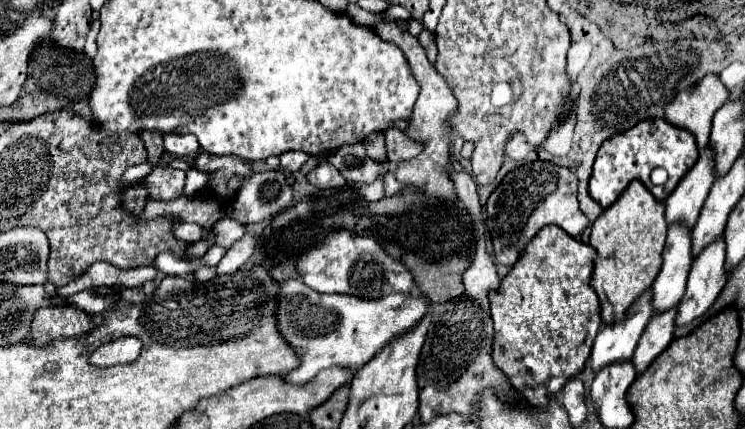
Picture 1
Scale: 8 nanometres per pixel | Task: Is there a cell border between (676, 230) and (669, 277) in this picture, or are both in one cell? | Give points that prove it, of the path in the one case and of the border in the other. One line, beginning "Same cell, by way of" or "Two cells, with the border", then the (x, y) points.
Same cell, by way of (673, 261)

